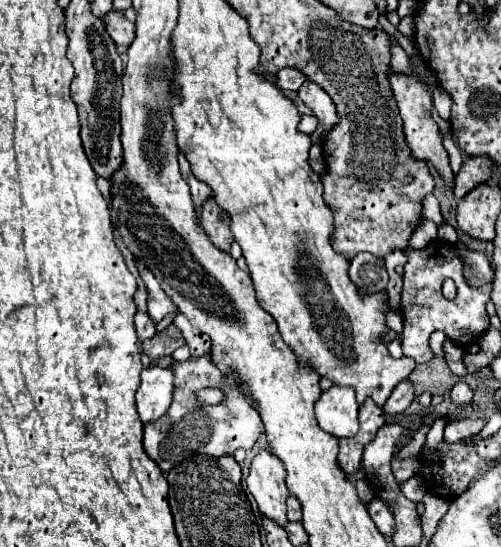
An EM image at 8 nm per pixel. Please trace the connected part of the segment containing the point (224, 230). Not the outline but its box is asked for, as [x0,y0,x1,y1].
[199,200,233,252]

